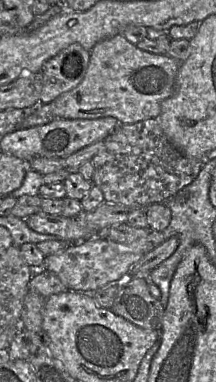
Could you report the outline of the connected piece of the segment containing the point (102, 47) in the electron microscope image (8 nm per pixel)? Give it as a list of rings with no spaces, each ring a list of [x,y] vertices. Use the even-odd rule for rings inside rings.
[[[122,34],[101,40],[90,51],[89,65],[82,81],[51,102],[55,119],[113,117],[120,124],[132,124],[157,118],[162,102],[175,90],[182,62],[166,54],[143,51]]]

